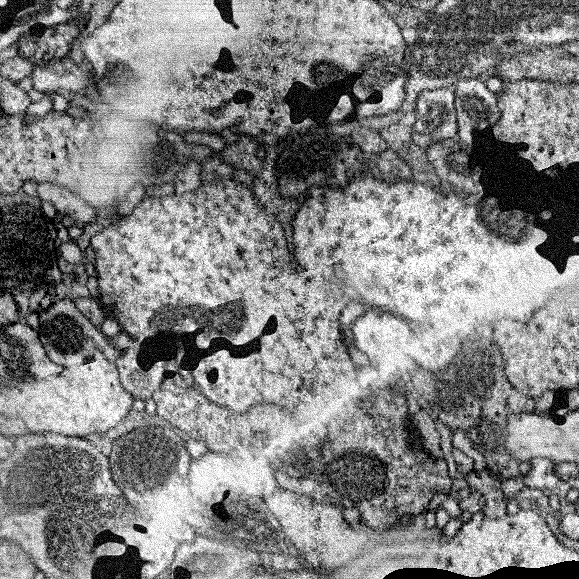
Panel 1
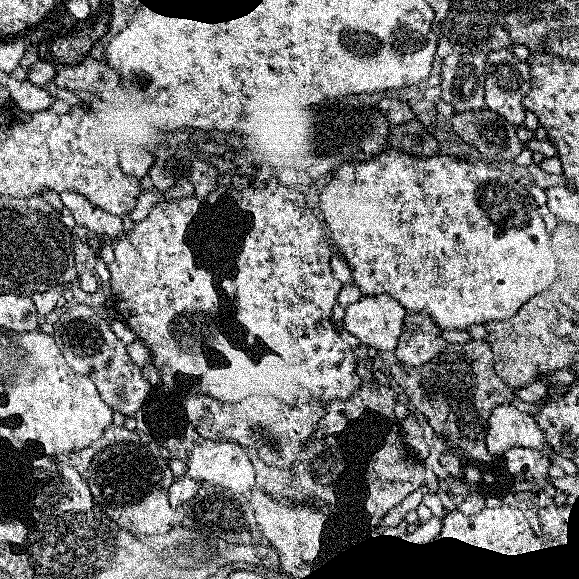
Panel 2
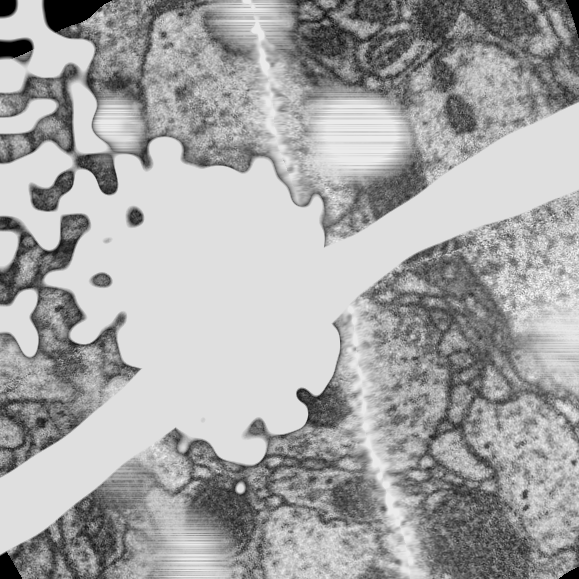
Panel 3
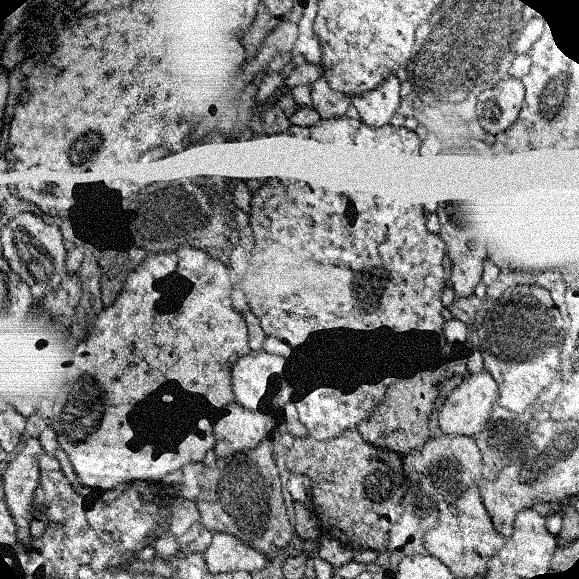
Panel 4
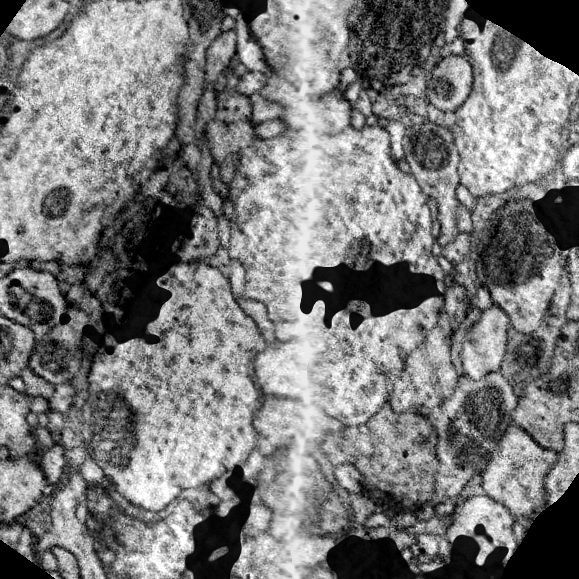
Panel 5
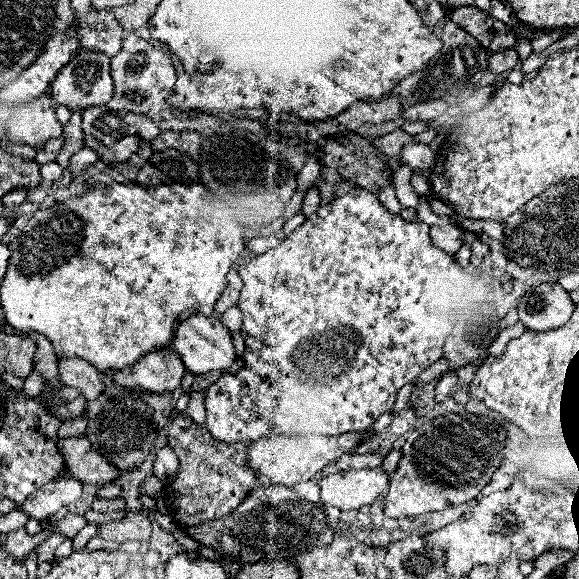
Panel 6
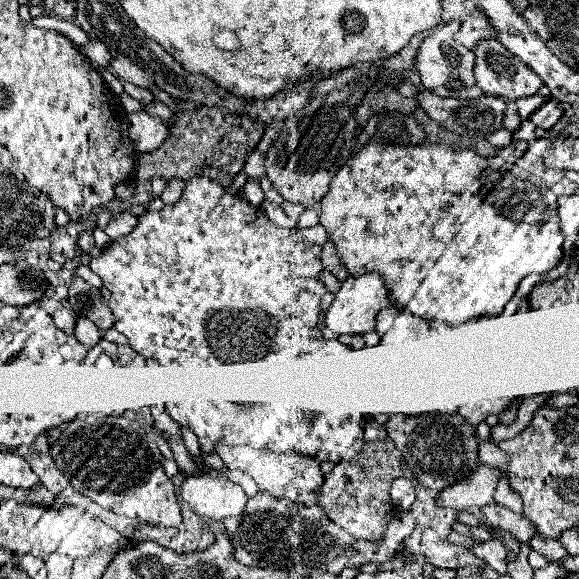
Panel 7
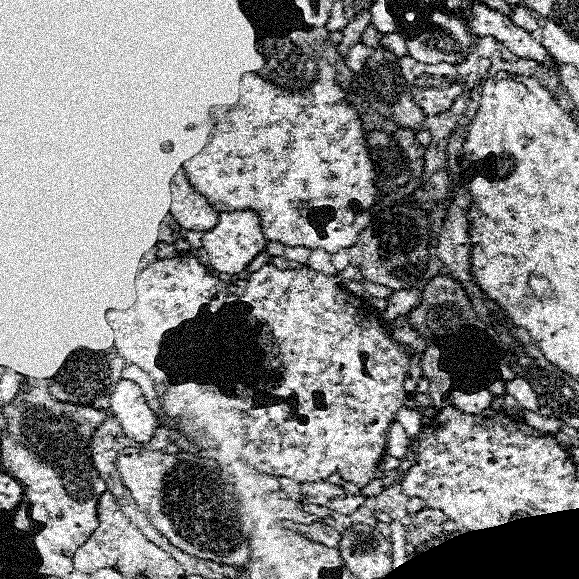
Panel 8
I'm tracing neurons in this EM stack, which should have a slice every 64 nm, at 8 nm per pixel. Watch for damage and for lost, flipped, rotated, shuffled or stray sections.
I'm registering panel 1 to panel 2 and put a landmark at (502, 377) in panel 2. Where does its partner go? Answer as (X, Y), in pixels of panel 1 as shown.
(520, 382)

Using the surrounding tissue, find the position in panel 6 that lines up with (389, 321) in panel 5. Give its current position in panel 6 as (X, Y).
(315, 397)

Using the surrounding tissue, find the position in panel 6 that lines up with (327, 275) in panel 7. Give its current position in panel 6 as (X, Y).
(236, 306)

